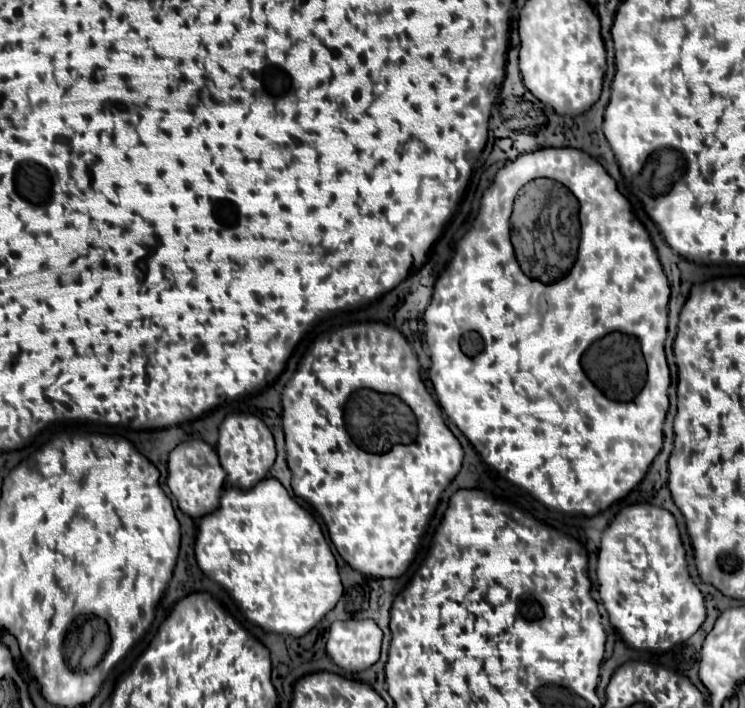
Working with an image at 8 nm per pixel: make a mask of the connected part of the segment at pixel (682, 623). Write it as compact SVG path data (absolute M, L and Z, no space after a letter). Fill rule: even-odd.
M631 504L623 508L605 528L597 562L599 596L609 612L609 620L627 646L635 650L669 650L689 640L705 620L705 598L687 572L685 548L673 514L653 504Z

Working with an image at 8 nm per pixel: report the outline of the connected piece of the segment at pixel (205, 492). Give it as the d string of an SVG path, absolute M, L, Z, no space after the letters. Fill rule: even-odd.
M189 440L189 442L181 442L171 454L169 454L169 462L167 462L167 470L169 470L169 478L167 478L167 486L171 490L171 494L175 496L179 508L189 514L191 518L201 518L205 514L209 514L209 510L217 508L221 490L225 486L225 470L219 464L217 452L203 440Z

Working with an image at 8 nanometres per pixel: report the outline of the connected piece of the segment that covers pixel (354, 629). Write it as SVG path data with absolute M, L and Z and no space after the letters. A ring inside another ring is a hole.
M337 620L331 624L327 654L345 672L361 672L379 660L383 632L373 620Z

